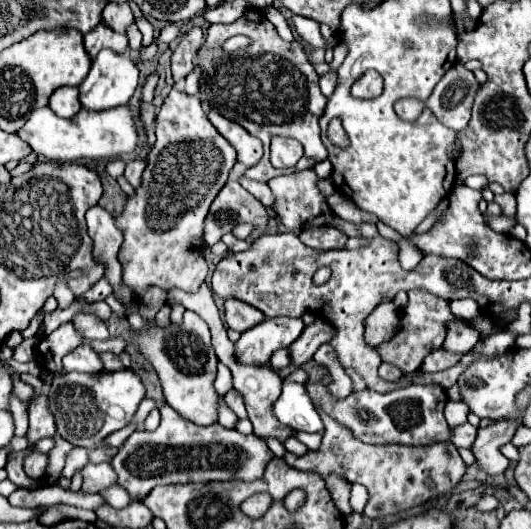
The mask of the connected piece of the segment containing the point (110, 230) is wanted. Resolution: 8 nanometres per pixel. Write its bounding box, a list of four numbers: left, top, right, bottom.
[87,205,123,291]

